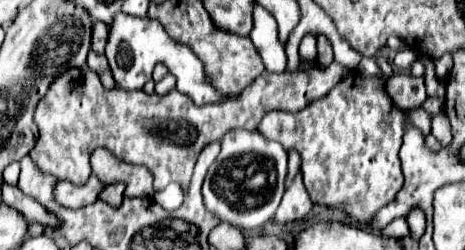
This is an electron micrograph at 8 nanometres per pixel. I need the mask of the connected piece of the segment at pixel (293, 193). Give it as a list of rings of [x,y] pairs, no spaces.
[[[297,175],[295,181],[285,189],[283,201],[275,213],[275,223],[285,225],[289,221],[303,219],[311,211],[311,207],[313,207],[313,203],[311,203],[311,199],[303,187],[301,175]]]

